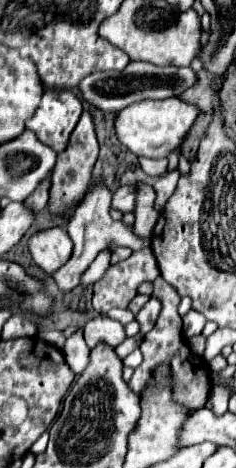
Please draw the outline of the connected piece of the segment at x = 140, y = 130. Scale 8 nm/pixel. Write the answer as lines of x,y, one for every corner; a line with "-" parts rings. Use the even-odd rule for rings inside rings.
179,97
161,99
161,101
147,99
147,101
133,103
133,105
125,107
123,111
119,111
115,129
117,129
119,141
127,149
131,149
135,155
159,159
159,157
169,157
171,153
181,151
181,145
183,145
189,129
195,125
199,113
201,113
201,109
197,105
187,103

